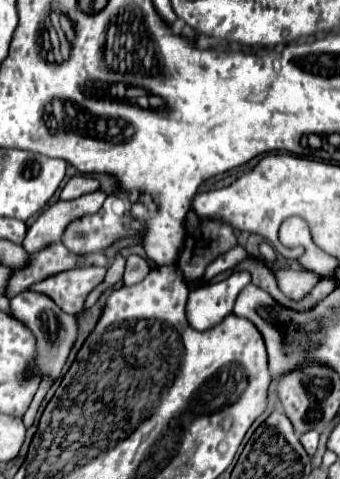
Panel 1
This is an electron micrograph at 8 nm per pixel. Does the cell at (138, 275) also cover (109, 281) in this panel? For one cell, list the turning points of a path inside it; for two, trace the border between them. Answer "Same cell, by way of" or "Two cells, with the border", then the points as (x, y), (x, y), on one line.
Two cells, with the border (122, 280), (124, 276), (124, 269), (126, 266), (126, 259)

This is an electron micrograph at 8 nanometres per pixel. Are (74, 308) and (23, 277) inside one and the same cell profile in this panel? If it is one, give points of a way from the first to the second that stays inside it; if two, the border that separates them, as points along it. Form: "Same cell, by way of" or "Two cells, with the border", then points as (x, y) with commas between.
Two cells, with the border (29, 289), (32, 285), (45, 280), (45, 278), (50, 278), (55, 274), (59, 274), (59, 272), (65, 272), (65, 270), (89, 266), (106, 268)

